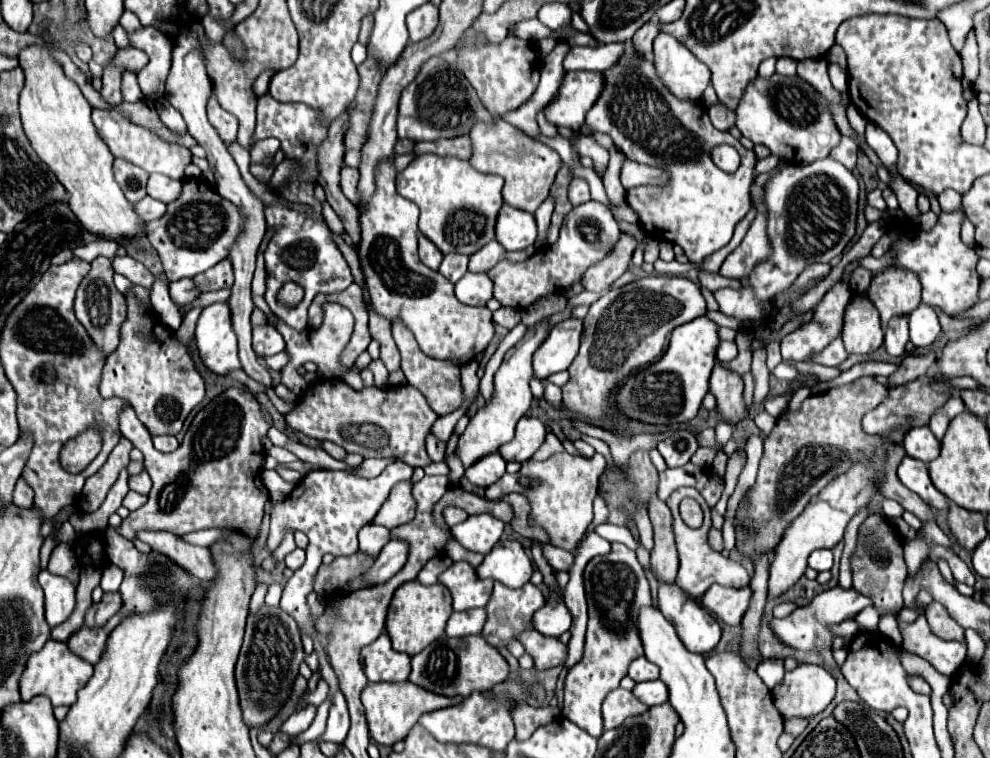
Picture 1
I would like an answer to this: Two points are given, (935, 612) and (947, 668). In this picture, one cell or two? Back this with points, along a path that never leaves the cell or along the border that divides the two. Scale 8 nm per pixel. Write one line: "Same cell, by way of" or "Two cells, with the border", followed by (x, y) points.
Two cells, with the border (925, 615), (925, 617), (927, 617), (927, 621), (929, 622), (929, 627), (931, 627), (931, 631), (935, 633), (937, 637), (946, 640), (964, 641)

